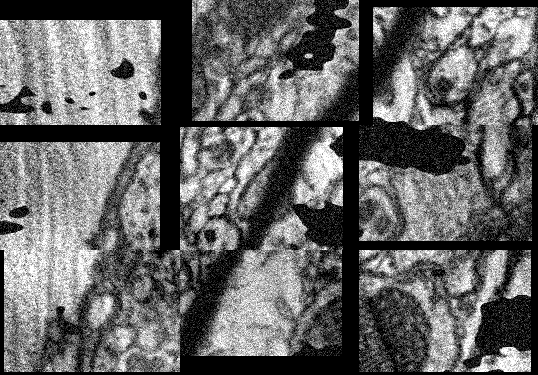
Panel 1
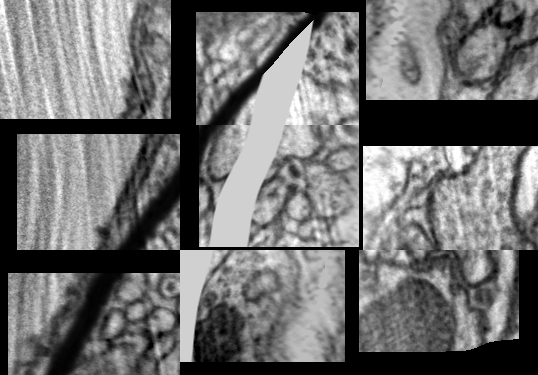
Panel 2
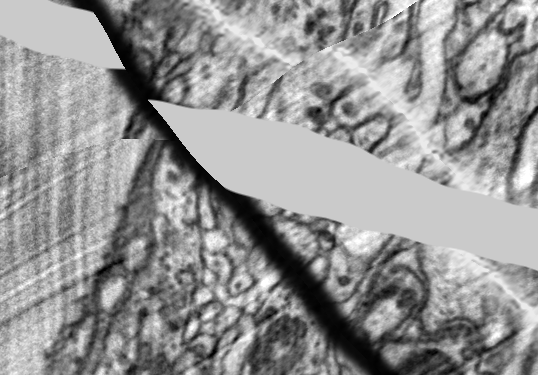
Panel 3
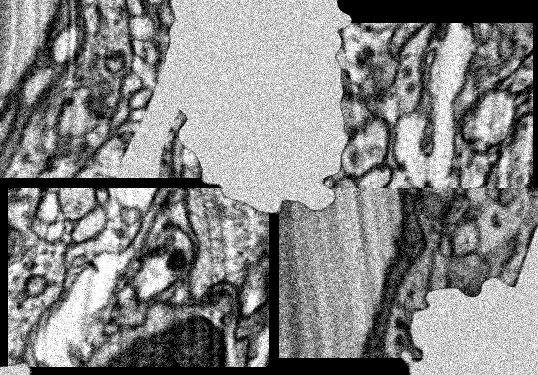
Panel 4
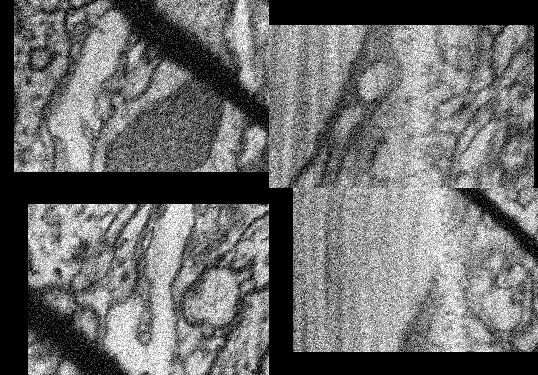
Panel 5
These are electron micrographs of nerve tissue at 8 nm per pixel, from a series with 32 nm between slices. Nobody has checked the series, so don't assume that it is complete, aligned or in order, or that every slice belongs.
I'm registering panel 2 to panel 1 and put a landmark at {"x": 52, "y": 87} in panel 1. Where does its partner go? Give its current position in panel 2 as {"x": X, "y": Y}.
{"x": 43, "y": 60}

